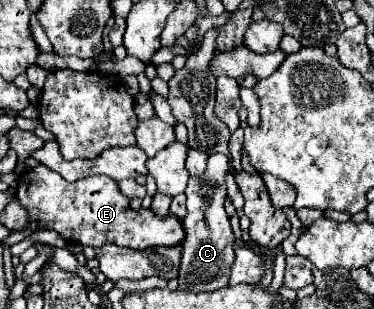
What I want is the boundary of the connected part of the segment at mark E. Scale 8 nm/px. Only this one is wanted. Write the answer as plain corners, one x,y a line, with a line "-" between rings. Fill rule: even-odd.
37,166
33,170
29,170
27,174
23,174
19,178
17,184
17,200
19,204
27,210
29,214
29,222
37,222
37,226
41,230
55,230
59,236
63,236
67,242
77,242
83,246
93,246
99,248
103,246
107,240
117,240
117,246
127,246
127,248
135,248
135,250
145,250
151,246
175,246
183,242
183,224
167,214
167,216
155,216
149,208
141,208
141,210
131,210
129,208
129,200
121,194
117,182
111,182
111,178
107,176
87,176
83,180
77,182
65,182
59,174
55,174
53,170
49,170
47,166

